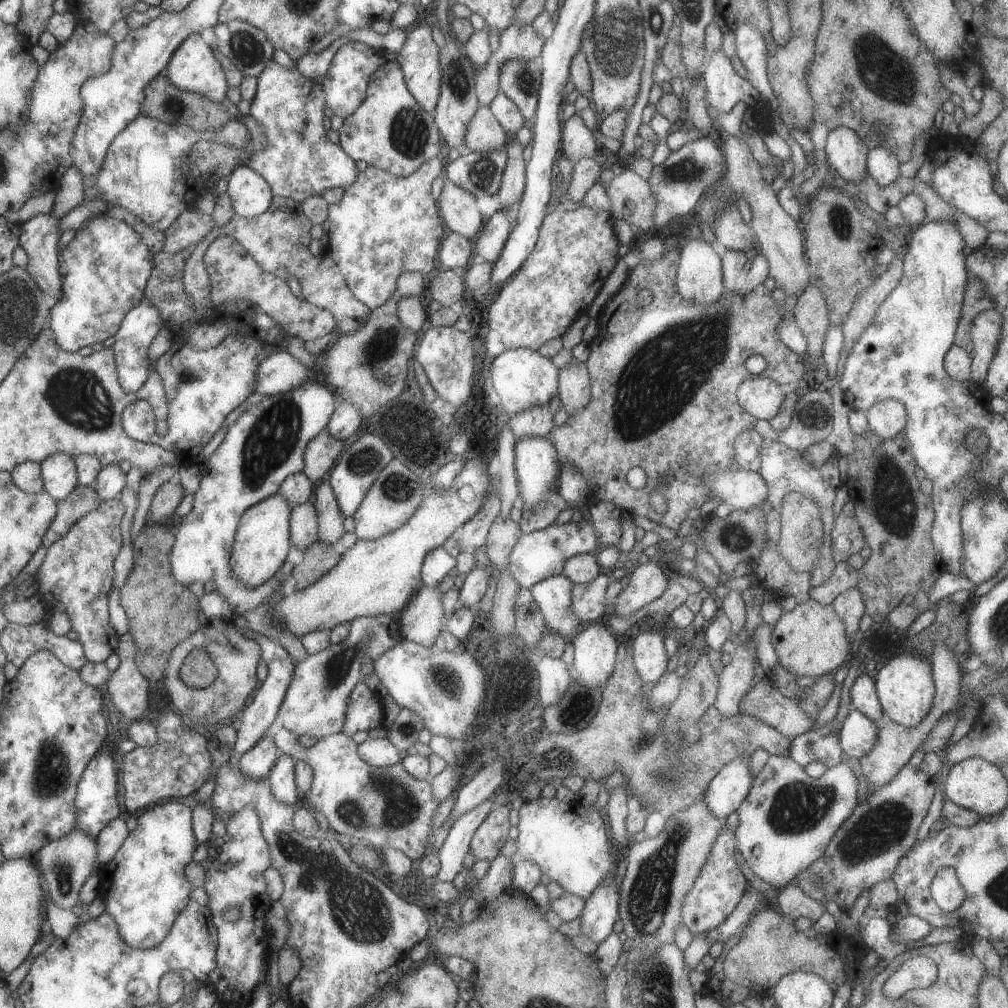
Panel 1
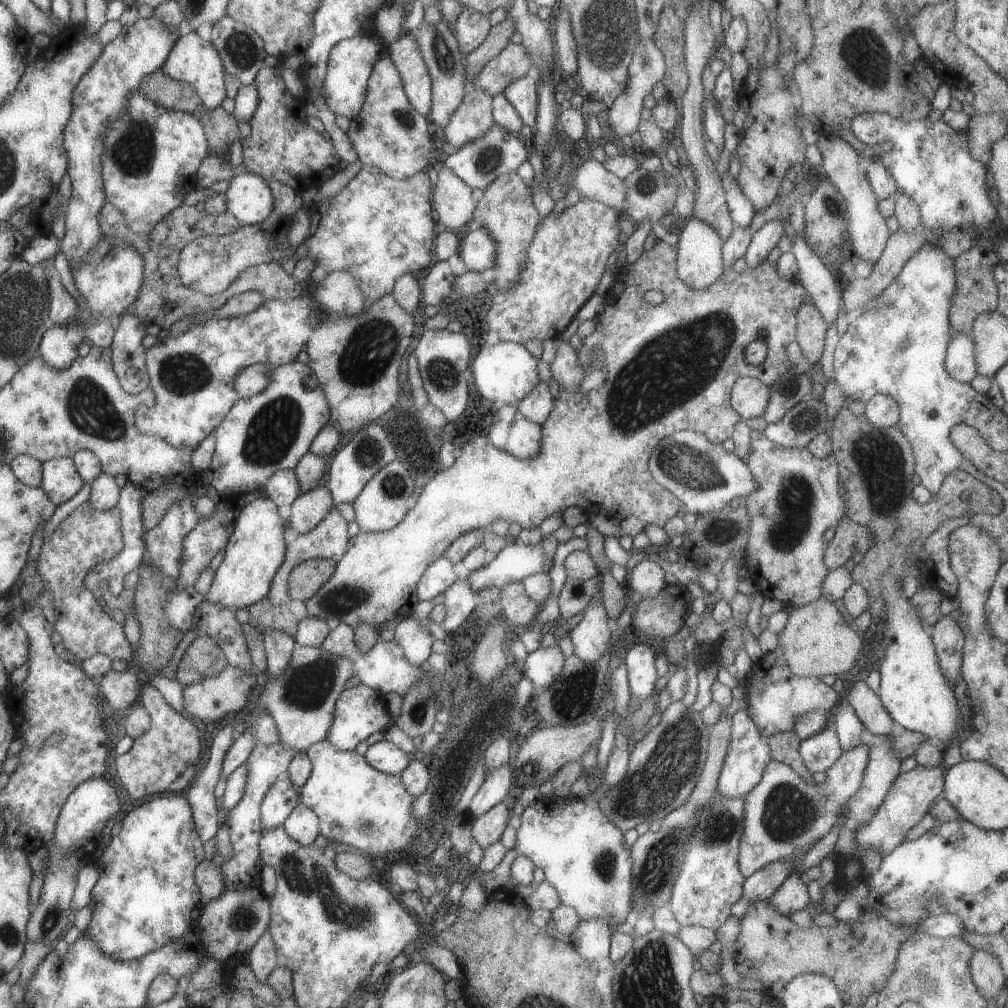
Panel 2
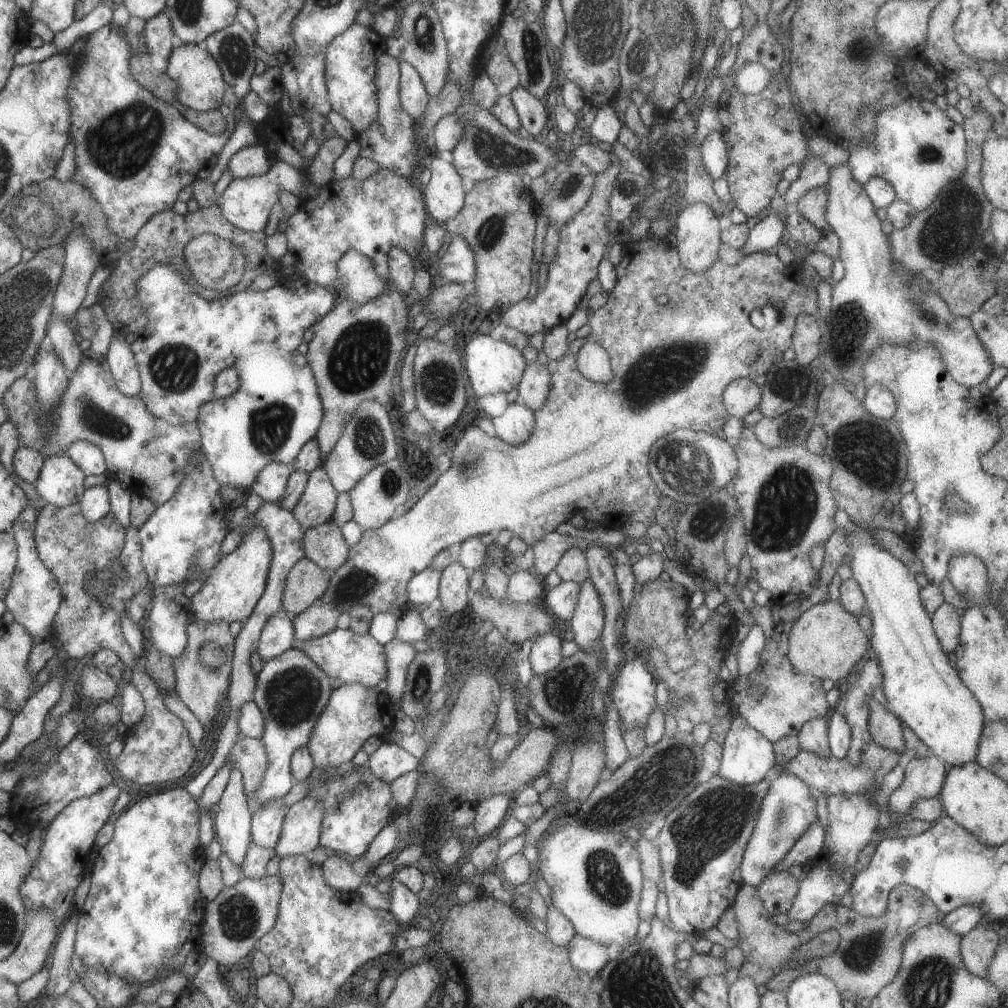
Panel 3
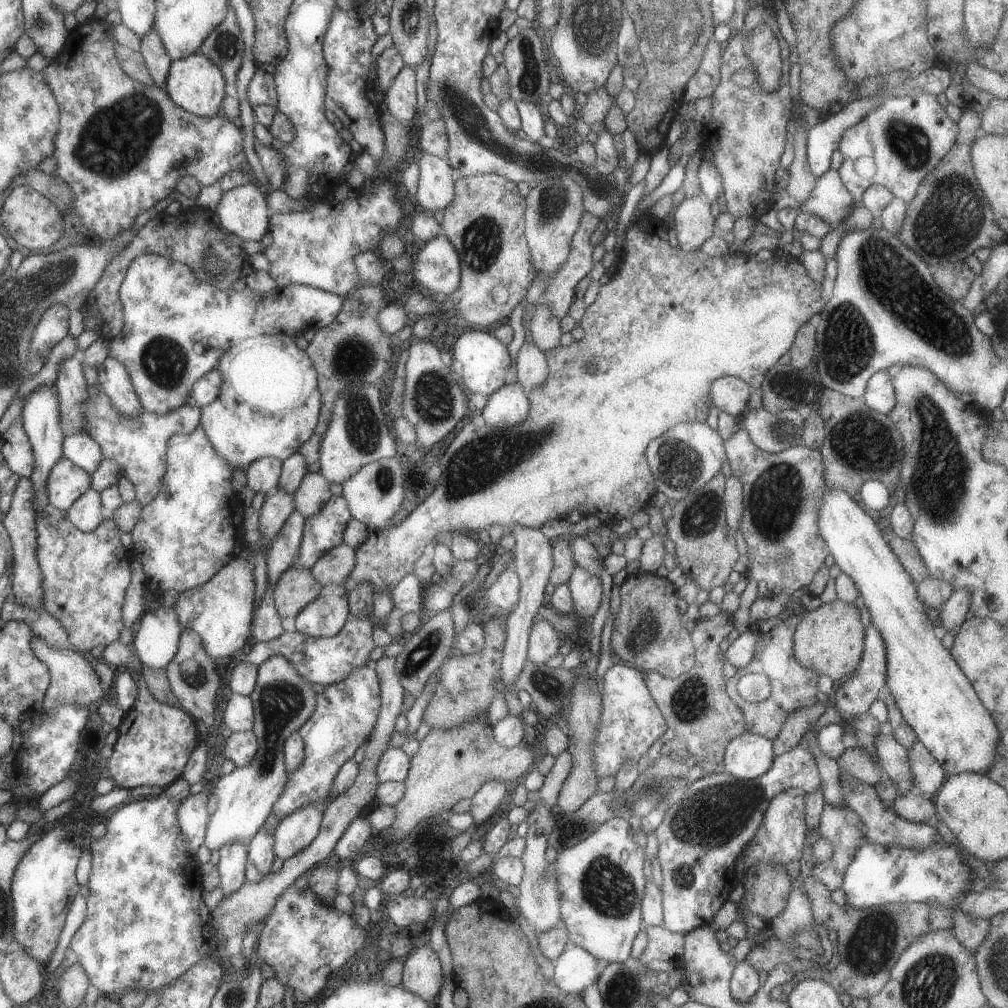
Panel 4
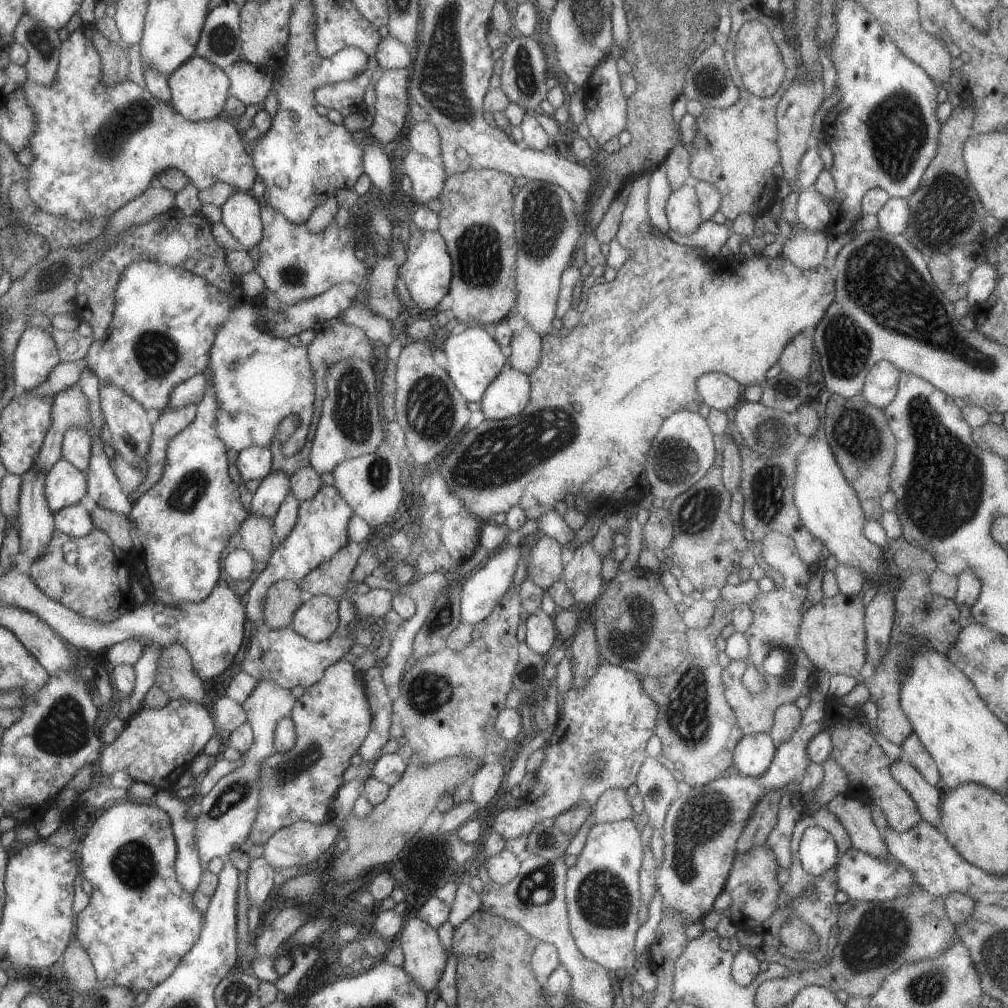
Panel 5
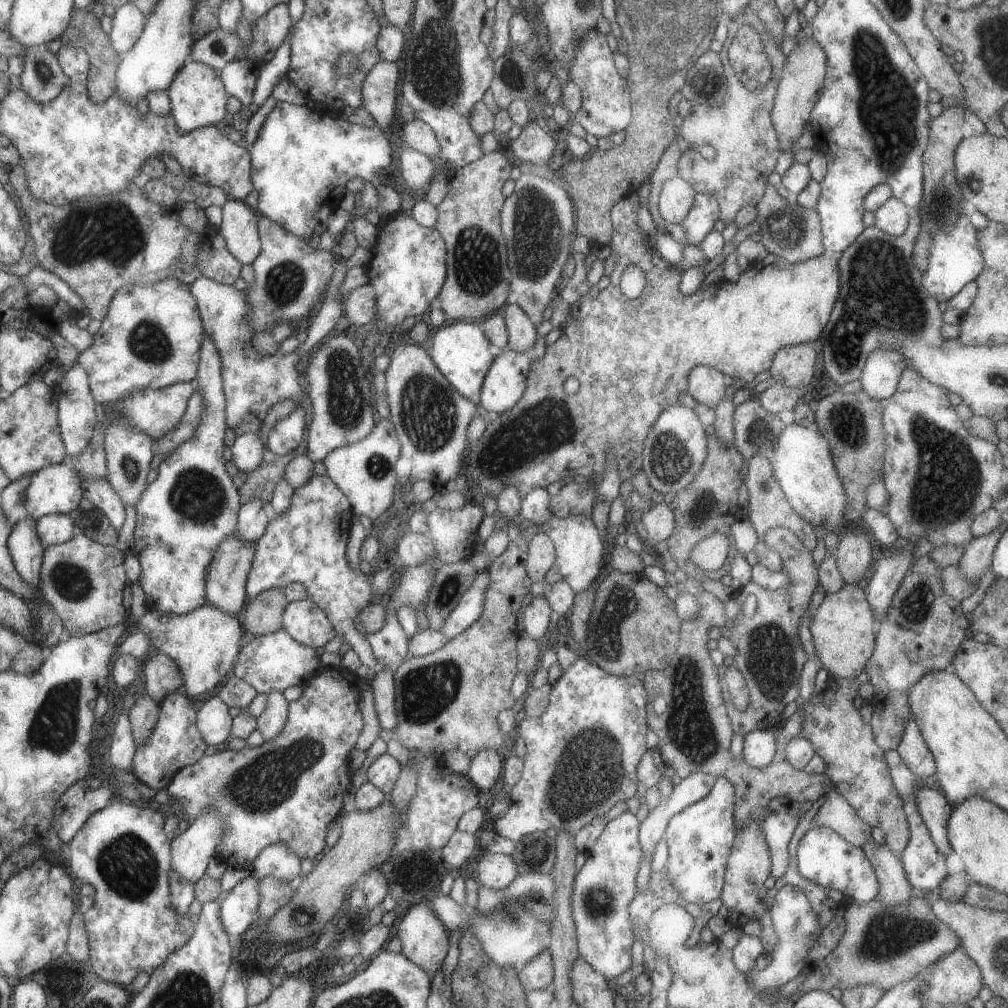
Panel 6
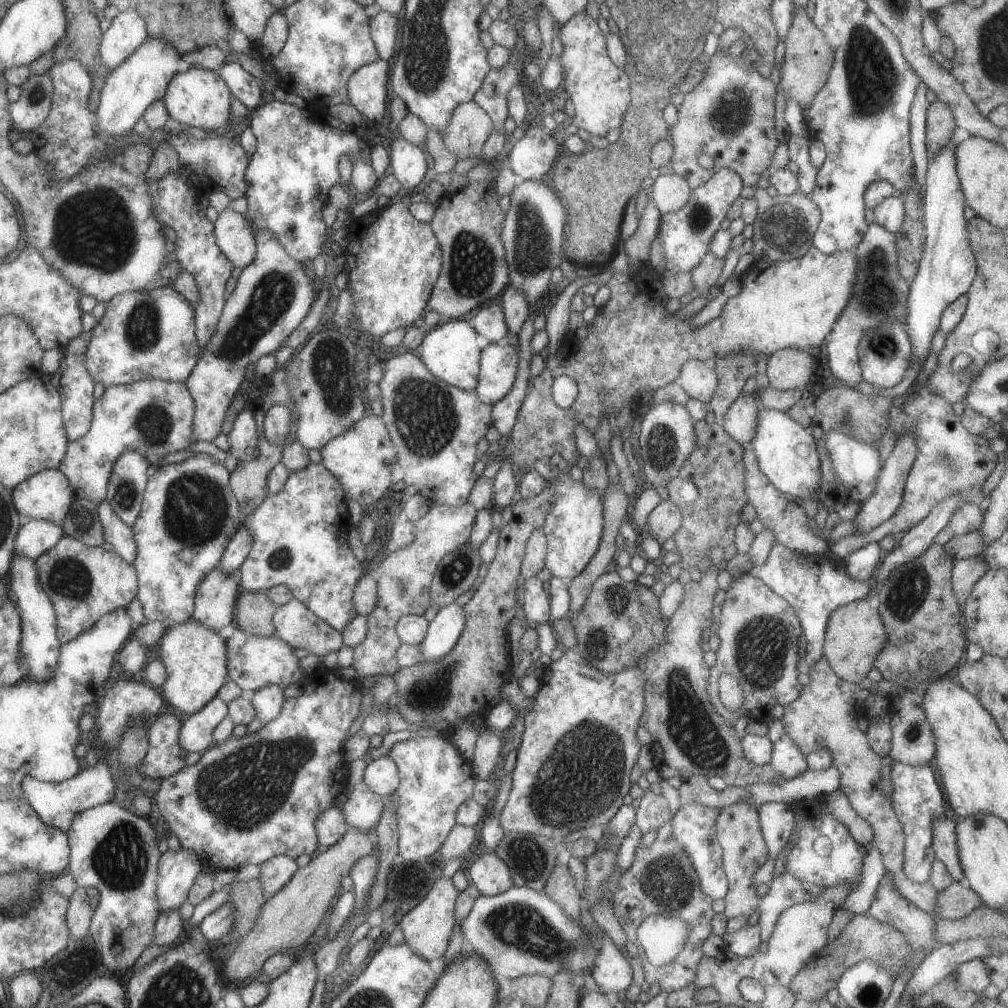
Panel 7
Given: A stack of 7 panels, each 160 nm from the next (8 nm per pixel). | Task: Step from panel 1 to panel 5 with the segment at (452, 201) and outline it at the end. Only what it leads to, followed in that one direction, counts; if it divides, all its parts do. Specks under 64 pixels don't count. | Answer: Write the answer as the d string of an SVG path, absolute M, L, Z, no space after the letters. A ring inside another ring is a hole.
M410 151L403 160L404 174L411 180L412 195L417 202L426 204L441 194L441 188L447 178L444 166L439 160L429 159Z

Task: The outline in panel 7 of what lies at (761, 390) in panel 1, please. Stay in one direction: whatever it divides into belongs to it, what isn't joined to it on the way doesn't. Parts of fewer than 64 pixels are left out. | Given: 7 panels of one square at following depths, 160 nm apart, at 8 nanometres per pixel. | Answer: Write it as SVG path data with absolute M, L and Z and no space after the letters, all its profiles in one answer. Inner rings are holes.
M692 359L681 366L677 384L687 396L706 404L717 388L717 376L710 364Z

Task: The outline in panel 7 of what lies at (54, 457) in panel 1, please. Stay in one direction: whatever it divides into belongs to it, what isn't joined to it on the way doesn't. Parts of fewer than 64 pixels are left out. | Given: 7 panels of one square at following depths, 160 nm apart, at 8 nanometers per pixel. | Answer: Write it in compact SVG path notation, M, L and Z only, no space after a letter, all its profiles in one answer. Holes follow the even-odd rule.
M48 469L14 490L14 504L24 522L36 519L63 524L78 494L60 469Z

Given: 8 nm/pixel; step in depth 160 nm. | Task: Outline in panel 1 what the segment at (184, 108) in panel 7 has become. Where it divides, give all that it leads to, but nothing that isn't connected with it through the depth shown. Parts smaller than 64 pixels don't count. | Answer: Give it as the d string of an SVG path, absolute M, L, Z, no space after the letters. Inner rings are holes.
M191 33L183 39L183 42L174 50L166 68L166 77L181 90L200 94L213 102L219 102L226 96L229 86L222 66L199 33Z

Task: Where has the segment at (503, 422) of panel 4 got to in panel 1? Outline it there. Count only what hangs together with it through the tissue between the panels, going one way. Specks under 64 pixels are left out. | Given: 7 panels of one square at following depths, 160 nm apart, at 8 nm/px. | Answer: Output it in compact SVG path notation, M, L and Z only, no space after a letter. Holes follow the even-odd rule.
M525 437L515 442L515 477L518 488L521 518L518 522L522 533L530 533L553 524L557 514L569 507L558 493L554 483L560 473L560 462L555 447L546 437Z

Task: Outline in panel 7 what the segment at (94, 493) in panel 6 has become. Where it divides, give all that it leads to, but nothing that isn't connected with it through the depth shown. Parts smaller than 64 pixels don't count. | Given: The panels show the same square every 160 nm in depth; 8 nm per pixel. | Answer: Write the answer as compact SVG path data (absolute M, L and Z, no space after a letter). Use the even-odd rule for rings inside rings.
M106 500L97 503L99 518L105 530L105 542L107 542L111 551L115 552L122 560L133 565L133 560L137 554L137 544L134 540L134 532L130 530L129 525L123 524L117 516L113 506Z

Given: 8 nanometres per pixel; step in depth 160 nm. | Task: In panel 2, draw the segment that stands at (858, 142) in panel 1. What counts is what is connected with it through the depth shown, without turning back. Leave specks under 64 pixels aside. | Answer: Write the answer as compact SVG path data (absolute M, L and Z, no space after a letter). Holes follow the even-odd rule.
M819 134L815 145L819 149L820 168L823 168L822 171L829 178L830 184L835 185L846 204L844 209L849 237L849 256L853 258L853 261L865 259L875 262L884 249L891 231L885 225L885 218L877 211L879 199L873 194L866 177L867 162L848 142L837 135Z

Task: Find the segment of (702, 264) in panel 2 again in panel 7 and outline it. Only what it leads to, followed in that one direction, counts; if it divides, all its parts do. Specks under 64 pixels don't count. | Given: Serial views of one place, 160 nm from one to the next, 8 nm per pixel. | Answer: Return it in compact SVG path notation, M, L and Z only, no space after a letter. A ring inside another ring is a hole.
M653 173L650 201L659 214L668 214L683 208L689 199L689 192L691 189L681 176L674 173L663 176Z

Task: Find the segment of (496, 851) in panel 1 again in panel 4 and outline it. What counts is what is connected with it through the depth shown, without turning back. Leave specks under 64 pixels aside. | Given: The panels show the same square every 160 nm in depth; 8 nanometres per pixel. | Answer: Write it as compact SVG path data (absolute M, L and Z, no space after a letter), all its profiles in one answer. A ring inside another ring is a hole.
M490 781L483 784L470 799L469 815L474 825L486 822L502 802L510 798L510 787L501 781Z

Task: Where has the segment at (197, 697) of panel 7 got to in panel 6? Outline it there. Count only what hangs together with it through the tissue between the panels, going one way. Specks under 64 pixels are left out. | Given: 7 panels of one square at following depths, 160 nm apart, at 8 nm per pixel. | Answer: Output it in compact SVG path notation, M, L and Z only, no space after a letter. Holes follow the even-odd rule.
M203 604L197 610L181 615L147 610L141 618L129 616L127 622L129 629L133 627L147 634L150 644L177 664L183 680L180 690L189 700L209 692L220 684L221 678L233 669L239 654L239 638L243 630L239 626L238 617L223 614L219 608L213 608L209 604Z

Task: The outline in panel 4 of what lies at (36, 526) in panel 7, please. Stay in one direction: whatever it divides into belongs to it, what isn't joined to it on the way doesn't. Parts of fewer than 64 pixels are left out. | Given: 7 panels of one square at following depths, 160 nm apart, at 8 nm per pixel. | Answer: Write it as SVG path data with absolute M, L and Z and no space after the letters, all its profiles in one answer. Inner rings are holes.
M89 490L78 502L75 502L68 511L68 516L82 532L89 533L97 530L107 516L101 493L97 490Z

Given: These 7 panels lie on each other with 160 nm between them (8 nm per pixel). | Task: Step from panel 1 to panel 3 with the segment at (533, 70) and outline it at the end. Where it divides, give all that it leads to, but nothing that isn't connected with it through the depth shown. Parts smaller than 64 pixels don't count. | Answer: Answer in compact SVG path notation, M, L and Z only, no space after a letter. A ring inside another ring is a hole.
M518 85L511 90L508 98L515 108L520 126L529 133L530 137L537 136L545 125L551 125L547 119L544 100L531 96L525 88Z

